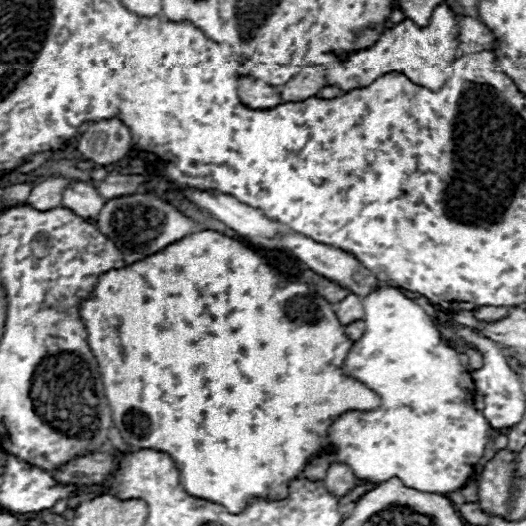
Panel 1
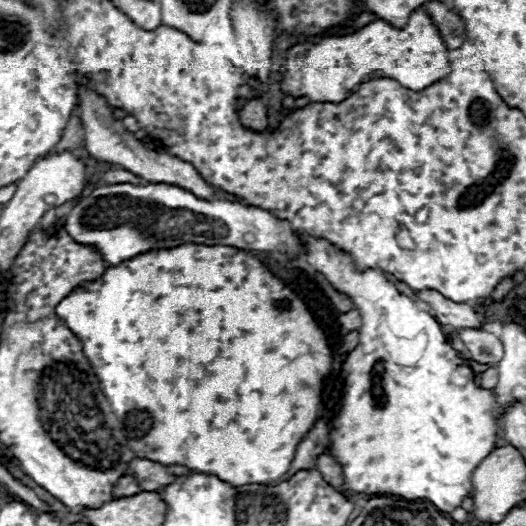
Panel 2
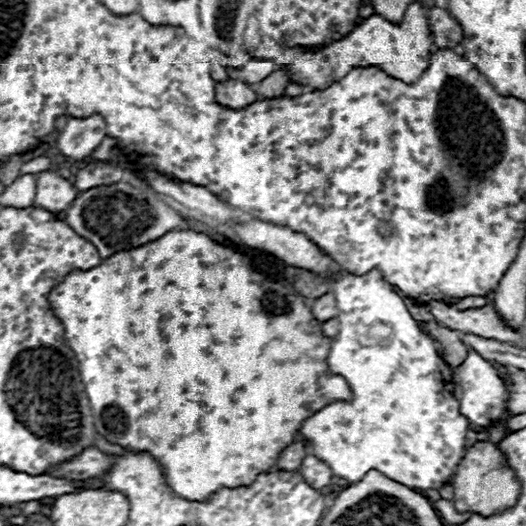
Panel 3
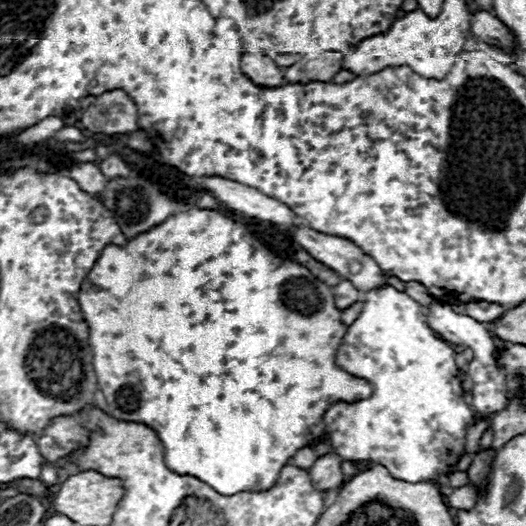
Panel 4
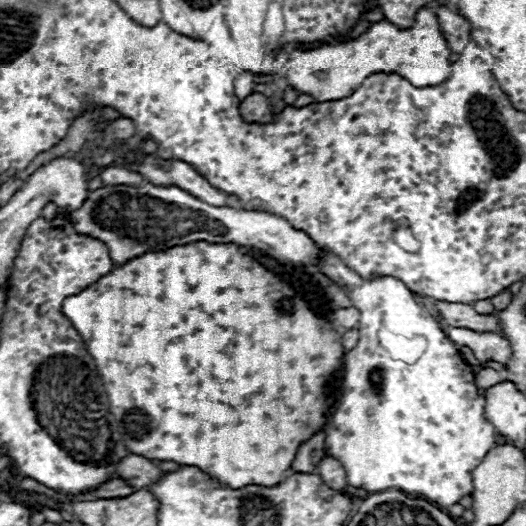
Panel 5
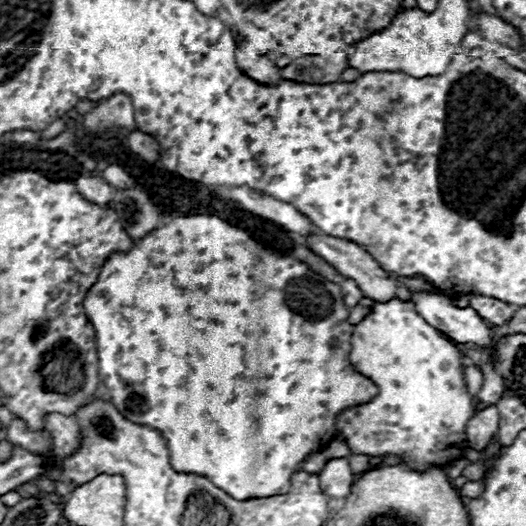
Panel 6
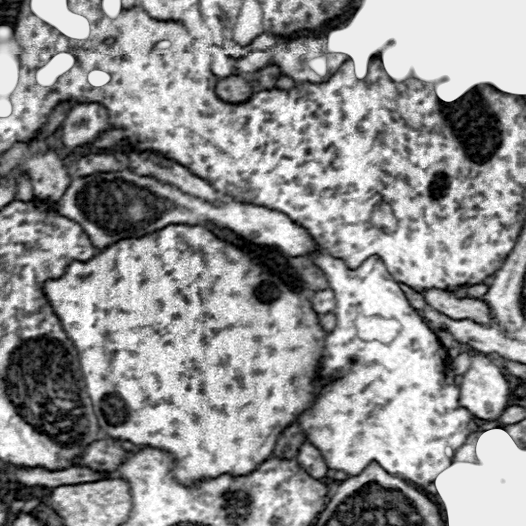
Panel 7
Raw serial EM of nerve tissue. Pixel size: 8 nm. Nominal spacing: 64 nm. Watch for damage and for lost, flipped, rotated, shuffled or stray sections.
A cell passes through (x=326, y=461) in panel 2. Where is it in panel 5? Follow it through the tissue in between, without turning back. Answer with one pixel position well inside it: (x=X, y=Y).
(x=332, y=473)

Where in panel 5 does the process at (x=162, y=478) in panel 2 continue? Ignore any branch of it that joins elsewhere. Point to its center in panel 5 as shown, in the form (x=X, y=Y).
(x=139, y=472)

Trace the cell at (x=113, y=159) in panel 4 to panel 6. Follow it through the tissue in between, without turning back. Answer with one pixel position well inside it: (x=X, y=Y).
(x=116, y=175)

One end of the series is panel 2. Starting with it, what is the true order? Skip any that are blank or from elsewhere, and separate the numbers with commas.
2, 5, 7, 3, 1, 4, 6

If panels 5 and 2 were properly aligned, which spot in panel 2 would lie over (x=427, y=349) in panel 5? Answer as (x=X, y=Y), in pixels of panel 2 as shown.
(x=427, y=349)

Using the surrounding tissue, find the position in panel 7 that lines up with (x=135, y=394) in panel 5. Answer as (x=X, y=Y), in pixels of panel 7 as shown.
(x=112, y=380)

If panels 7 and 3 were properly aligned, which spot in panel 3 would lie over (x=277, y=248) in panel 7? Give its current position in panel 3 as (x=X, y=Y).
(x=277, y=258)

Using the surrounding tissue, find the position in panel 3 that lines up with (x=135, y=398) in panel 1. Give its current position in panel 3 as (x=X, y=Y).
(x=113, y=393)

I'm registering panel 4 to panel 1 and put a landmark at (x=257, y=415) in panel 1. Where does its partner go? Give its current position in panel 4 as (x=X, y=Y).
(x=247, y=397)

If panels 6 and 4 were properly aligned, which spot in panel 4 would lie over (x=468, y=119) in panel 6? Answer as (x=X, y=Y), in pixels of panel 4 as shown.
(x=469, y=124)

